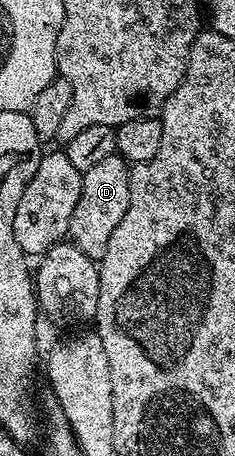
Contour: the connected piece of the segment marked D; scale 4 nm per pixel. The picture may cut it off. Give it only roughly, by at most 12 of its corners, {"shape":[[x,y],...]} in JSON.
{"shape":[[112,153],[82,173],[72,244],[99,263],[130,207],[130,165]]}

